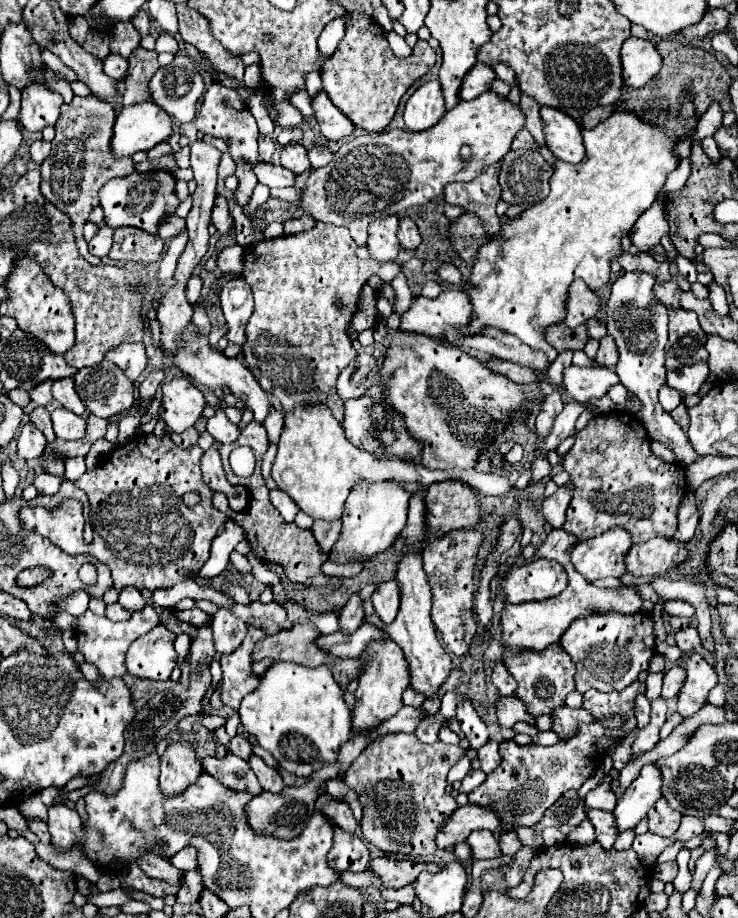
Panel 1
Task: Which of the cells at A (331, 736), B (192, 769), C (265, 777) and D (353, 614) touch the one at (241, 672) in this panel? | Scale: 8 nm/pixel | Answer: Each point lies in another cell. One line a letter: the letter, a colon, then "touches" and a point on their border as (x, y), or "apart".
A: touches (249, 692)
B: apart
C: apart
D: apart

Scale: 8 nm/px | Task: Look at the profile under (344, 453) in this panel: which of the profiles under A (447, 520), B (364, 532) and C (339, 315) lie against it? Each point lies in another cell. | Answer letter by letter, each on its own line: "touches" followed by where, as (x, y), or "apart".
A: touches (453, 479)
B: touches (366, 480)
C: touches (315, 403)

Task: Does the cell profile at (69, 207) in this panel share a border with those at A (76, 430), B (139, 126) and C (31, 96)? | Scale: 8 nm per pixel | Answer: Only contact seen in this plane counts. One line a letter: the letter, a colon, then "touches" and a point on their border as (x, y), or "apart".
A: apart
B: touches (111, 141)
C: touches (59, 113)

